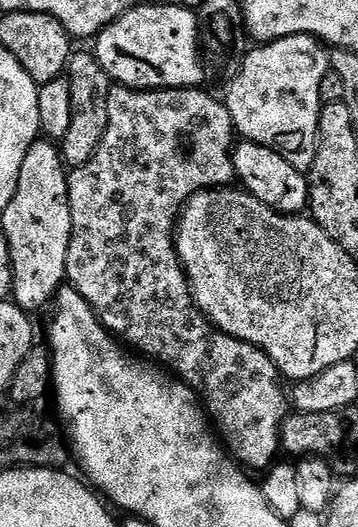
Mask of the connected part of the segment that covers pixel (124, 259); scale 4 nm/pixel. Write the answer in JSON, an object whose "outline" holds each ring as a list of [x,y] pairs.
{"outline":[[[116,88],[109,94],[108,131],[89,161],[90,168],[75,167],[68,176],[72,239],[67,281],[71,289],[92,305],[100,324],[121,343],[170,368],[173,375],[200,395],[209,419],[218,427],[227,453],[241,467],[264,472],[273,465],[272,457],[281,453],[280,425],[290,413],[290,398],[286,386],[284,390],[282,375],[266,352],[217,330],[197,310],[174,241],[182,204],[199,190],[231,187],[236,178],[232,164],[232,117],[227,105],[221,99],[219,102],[211,98],[206,91],[204,88]]]}

